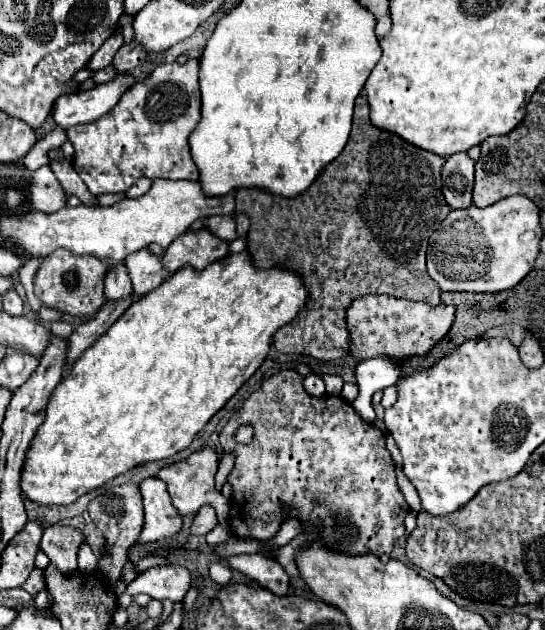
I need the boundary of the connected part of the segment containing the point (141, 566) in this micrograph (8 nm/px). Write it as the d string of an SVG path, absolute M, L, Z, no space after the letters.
M148 556L145 558L140 559L137 563L134 563L134 568L137 573L141 573L146 571L152 566L163 566L163 565L168 565L169 562L165 558L160 558L160 557L152 557Z

